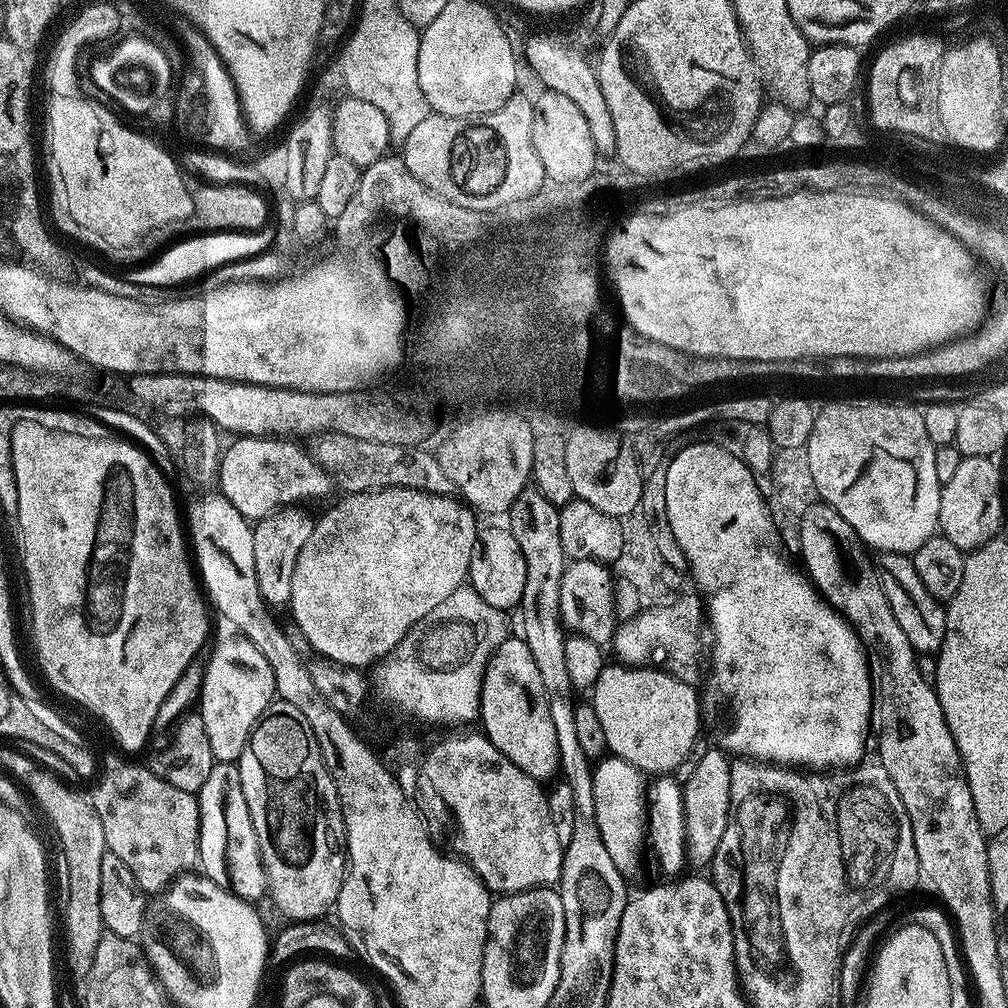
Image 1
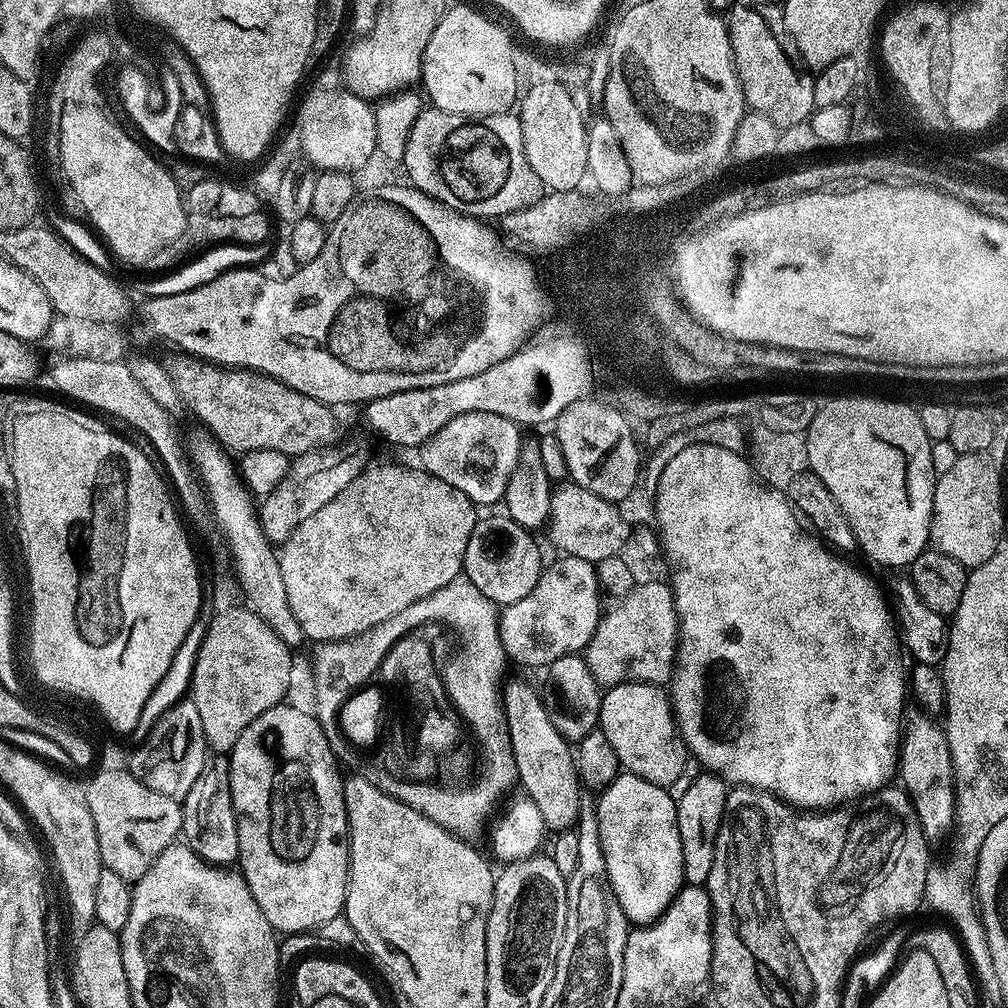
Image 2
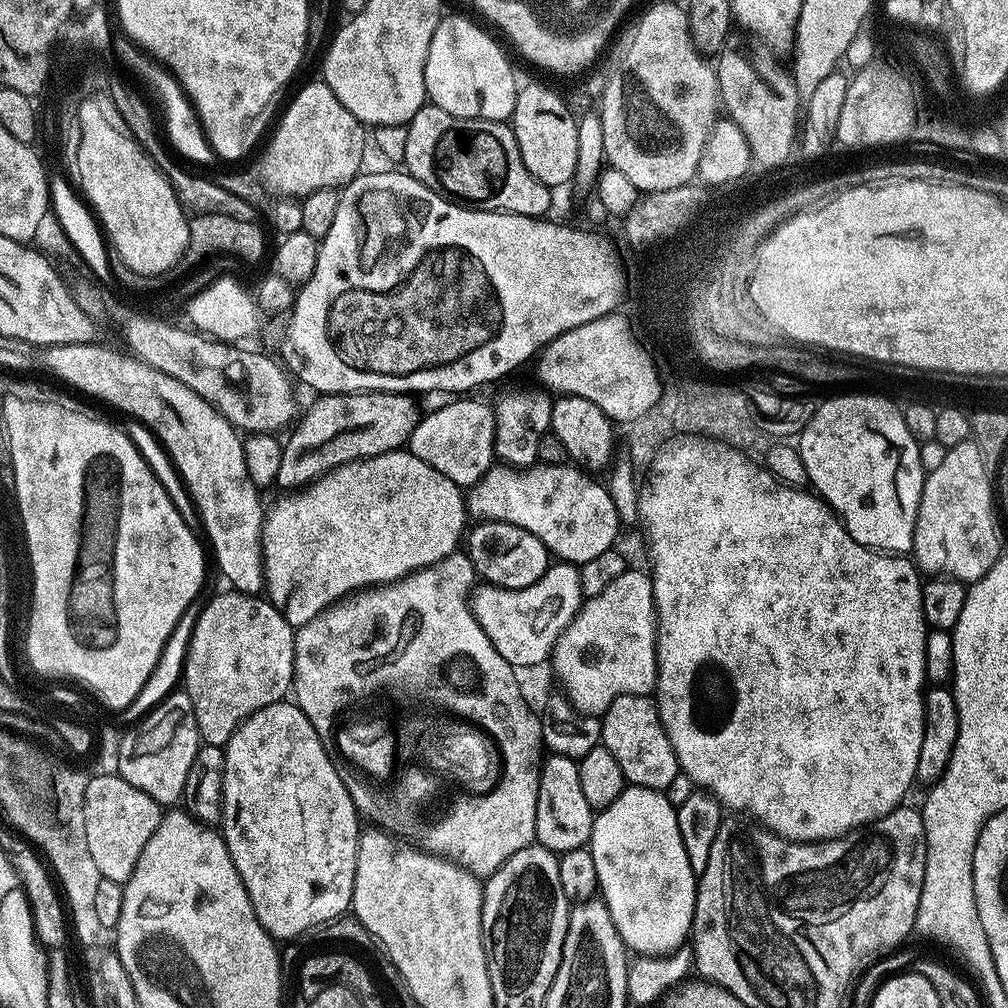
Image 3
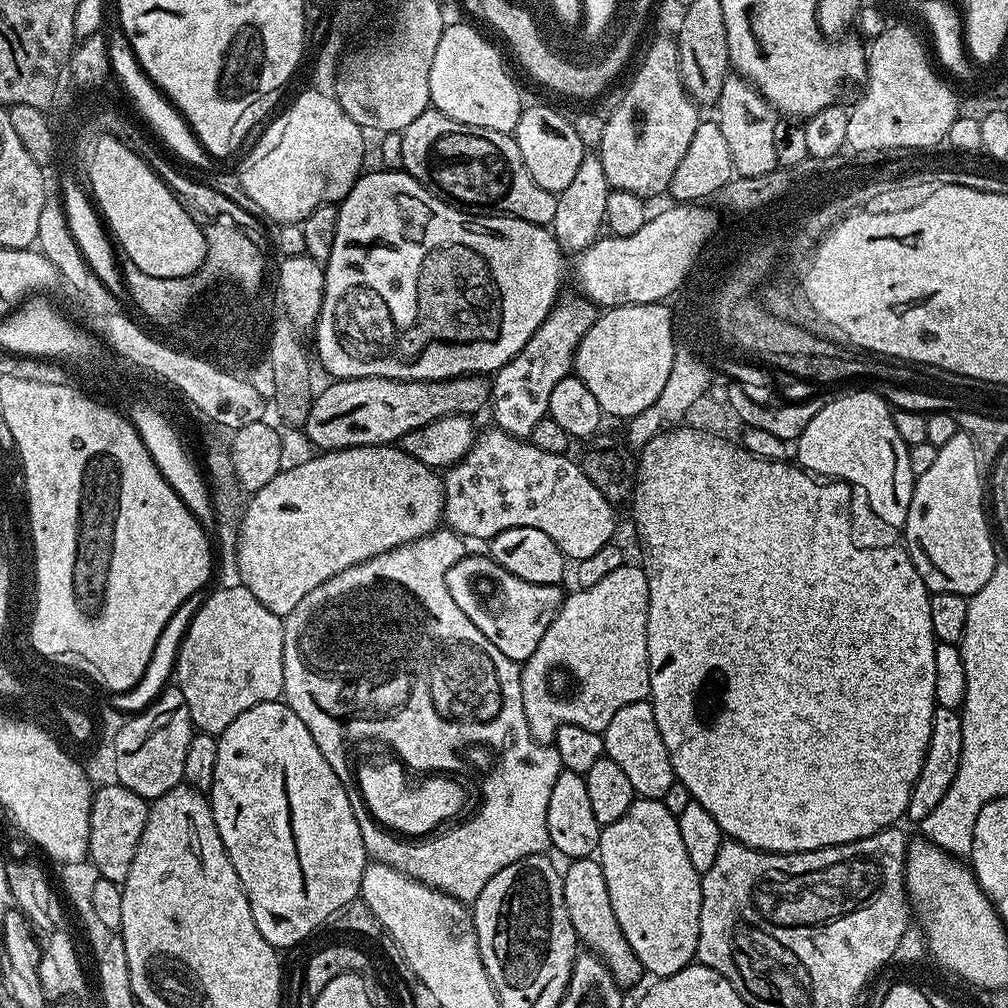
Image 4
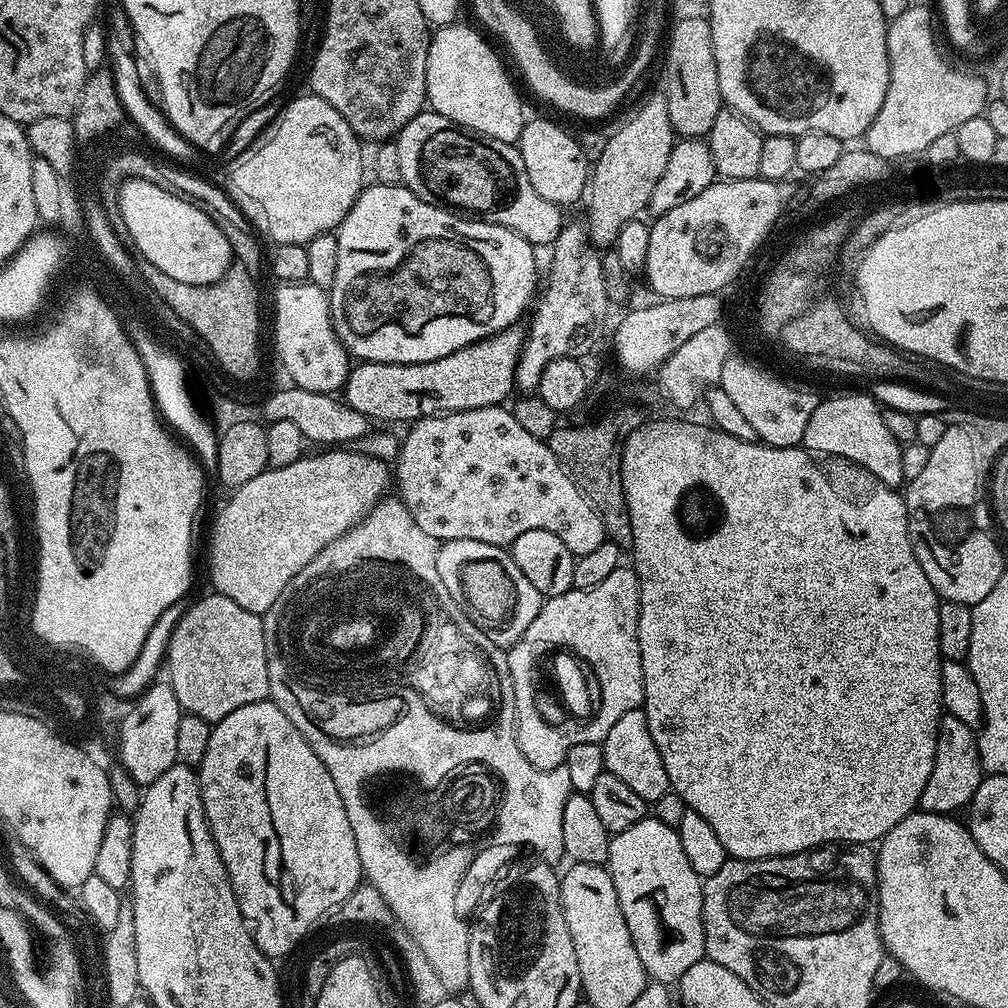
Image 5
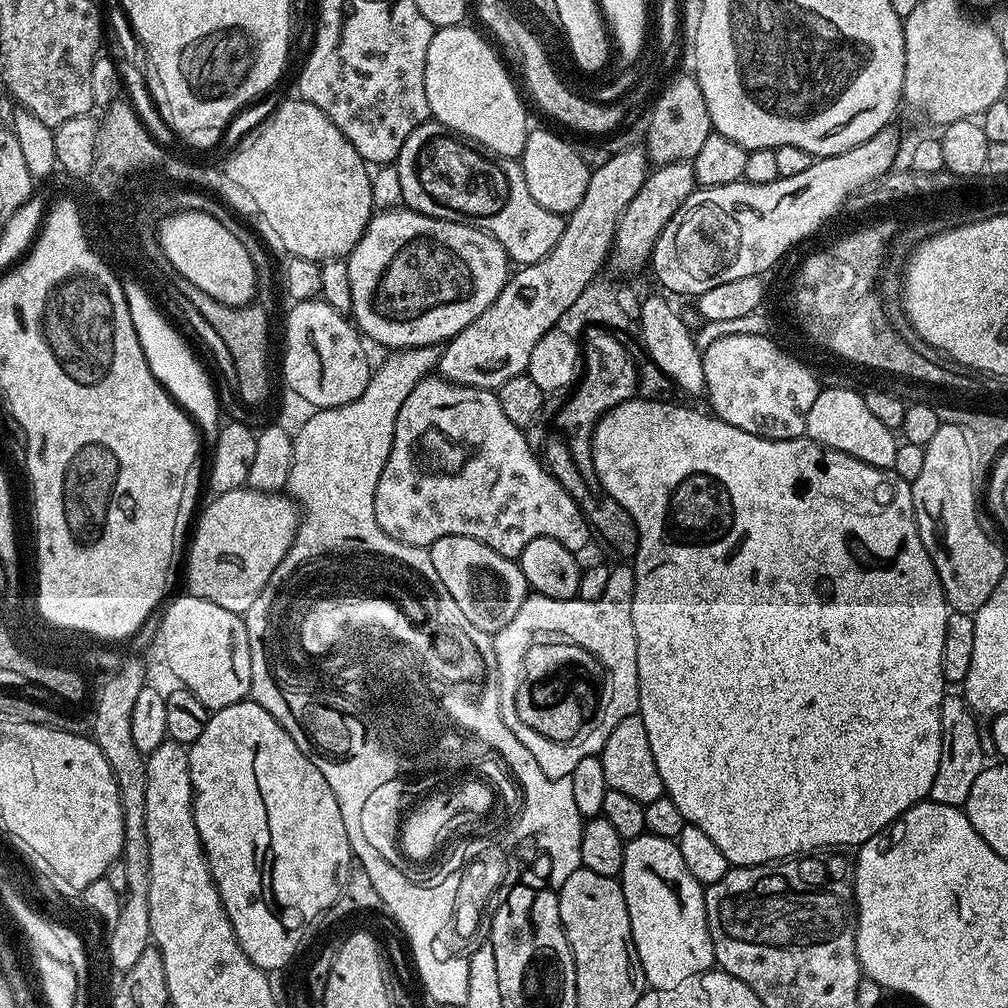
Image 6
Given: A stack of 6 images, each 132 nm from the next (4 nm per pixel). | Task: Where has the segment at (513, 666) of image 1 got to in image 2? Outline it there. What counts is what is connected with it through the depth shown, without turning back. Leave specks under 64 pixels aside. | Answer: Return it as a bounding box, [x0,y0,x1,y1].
[502,680,581,833]

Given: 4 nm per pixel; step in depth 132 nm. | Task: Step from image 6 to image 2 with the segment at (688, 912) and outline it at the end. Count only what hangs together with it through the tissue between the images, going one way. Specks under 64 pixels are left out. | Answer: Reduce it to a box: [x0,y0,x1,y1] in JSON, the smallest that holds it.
[595,771,685,921]

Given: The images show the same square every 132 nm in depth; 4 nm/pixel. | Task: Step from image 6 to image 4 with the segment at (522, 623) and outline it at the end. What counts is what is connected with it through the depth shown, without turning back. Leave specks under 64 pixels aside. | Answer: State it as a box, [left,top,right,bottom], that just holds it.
[520,565,652,745]

